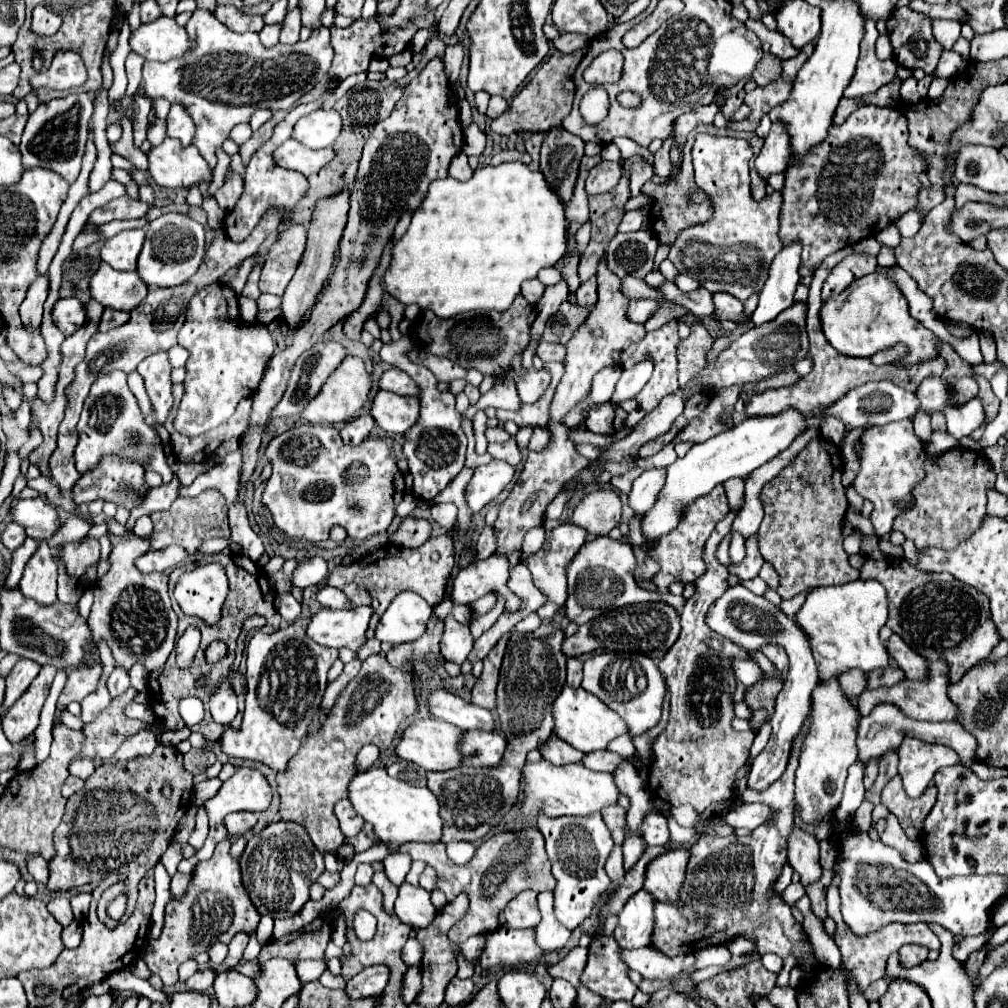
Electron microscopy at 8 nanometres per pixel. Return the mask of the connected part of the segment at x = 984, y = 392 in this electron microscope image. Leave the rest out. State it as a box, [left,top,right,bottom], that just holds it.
[974,375,1000,422]

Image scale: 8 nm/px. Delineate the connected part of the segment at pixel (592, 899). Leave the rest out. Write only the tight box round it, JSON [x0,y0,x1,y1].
[536,817,614,929]

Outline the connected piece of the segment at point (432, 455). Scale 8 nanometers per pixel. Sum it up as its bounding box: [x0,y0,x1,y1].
[380,337,466,501]

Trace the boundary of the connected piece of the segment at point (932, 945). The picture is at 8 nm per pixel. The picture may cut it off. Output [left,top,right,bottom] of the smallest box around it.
[826,877,940,991]

